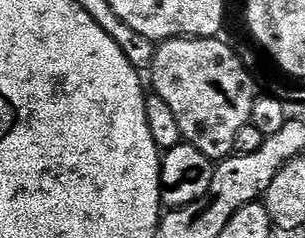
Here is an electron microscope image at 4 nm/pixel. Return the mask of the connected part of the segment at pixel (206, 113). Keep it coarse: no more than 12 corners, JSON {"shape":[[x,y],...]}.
{"shape":[[222,38],[164,39],[149,68],[184,143],[222,161],[255,83]]}

